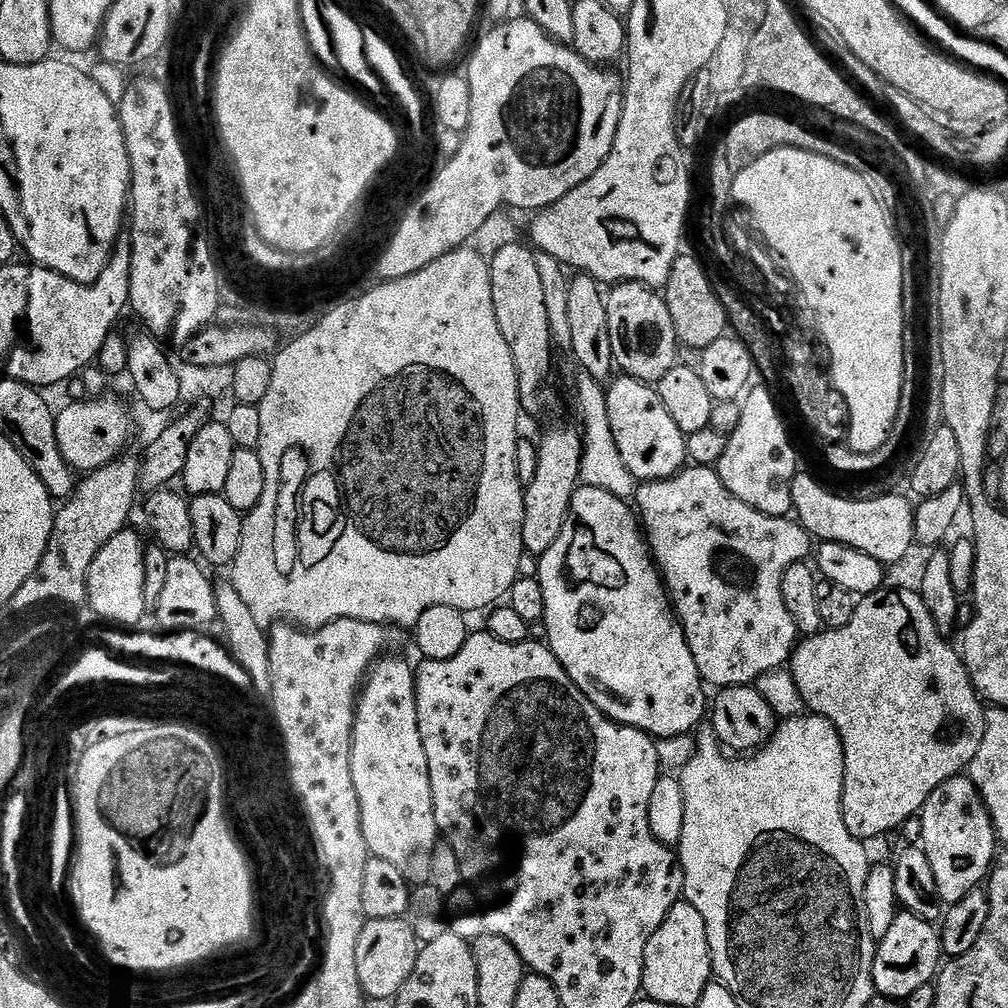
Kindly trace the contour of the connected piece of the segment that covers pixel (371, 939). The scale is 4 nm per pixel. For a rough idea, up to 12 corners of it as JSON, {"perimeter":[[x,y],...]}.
{"perimeter":[[407,919],[367,921],[358,982],[395,1001],[421,947]]}

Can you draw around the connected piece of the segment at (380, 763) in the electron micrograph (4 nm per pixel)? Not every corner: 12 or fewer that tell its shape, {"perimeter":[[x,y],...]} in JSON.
{"perimeter":[[377,659],[350,770],[369,853],[428,883],[438,842],[416,673]]}

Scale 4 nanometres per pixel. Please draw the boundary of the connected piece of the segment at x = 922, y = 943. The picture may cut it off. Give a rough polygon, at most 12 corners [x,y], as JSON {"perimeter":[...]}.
{"perimeter":[[897,911],[872,981],[907,1002],[942,967],[937,925]]}

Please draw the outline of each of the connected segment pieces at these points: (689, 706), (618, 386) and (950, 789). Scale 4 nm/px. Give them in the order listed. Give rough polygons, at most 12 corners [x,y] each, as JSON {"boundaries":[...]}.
{"boundaries":[[[577,487],[546,643],[600,712],[699,729],[706,685],[629,501]],[[620,374],[605,398],[618,451],[636,482],[689,463],[653,385]],[[971,776],[942,782],[919,813],[941,901],[981,887],[998,855]]]}

